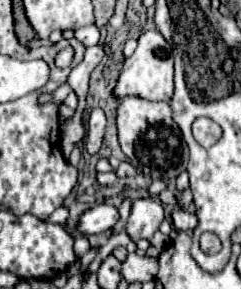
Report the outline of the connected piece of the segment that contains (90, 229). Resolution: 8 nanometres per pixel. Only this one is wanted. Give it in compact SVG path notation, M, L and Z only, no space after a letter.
M97 205L79 217L77 229L83 235L97 235L101 231L113 229L117 221L119 221L119 209L115 205Z

